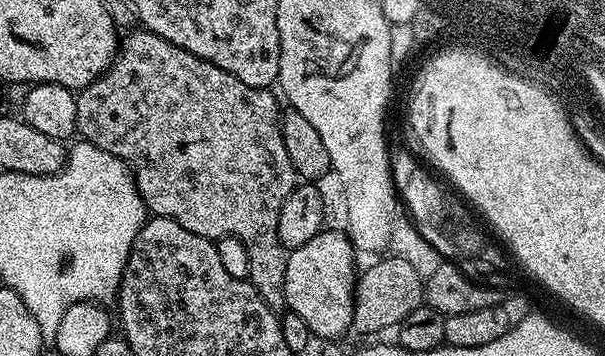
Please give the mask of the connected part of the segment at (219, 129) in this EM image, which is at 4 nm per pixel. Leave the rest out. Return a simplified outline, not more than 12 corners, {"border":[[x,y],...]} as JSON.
{"border":[[133,28],[76,133],[285,308],[282,105]]}

